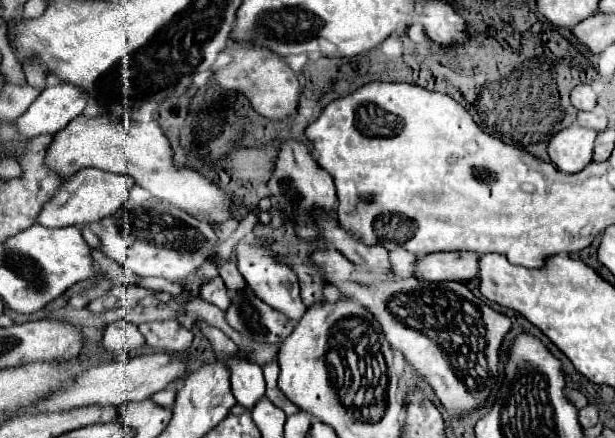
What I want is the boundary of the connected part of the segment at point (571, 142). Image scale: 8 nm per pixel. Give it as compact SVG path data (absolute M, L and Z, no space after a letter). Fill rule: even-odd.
M571 126L567 130L561 130L551 142L549 142L549 156L553 164L561 172L575 174L583 170L593 160L593 146L595 146L595 130Z

